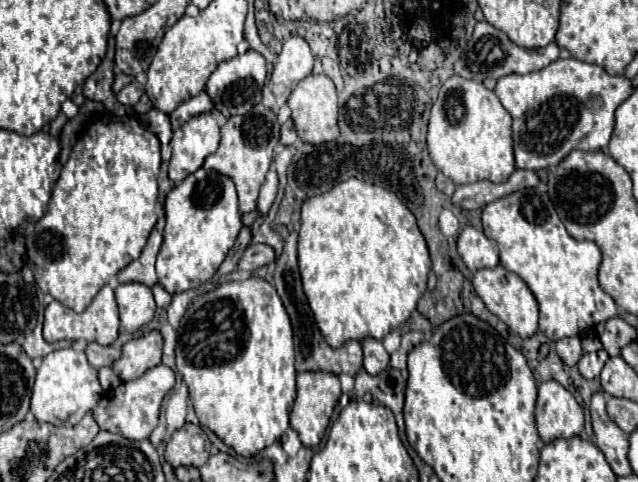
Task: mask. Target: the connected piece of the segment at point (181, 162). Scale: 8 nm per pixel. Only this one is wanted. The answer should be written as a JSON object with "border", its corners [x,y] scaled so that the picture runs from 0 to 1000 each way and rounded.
{"border":[[[320,234],[295,247],[282,268],[273,272],[266,293],[270,330],[263,342],[263,367],[282,380],[298,359],[317,346],[320,330],[342,309],[345,259],[335,234]]]}

